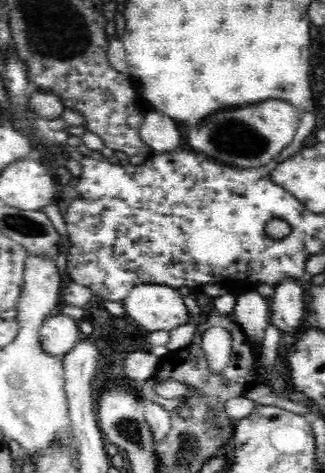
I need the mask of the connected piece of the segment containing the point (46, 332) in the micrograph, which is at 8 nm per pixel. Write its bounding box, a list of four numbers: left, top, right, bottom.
[39,311,81,359]

